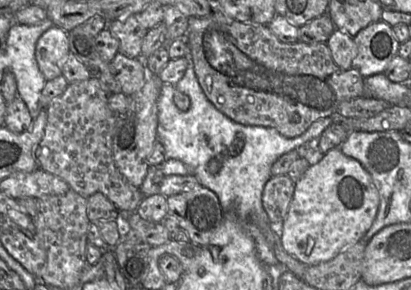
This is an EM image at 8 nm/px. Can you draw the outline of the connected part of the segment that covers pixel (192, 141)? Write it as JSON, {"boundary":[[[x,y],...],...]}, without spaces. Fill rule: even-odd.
{"boundary":[[[190,47],[189,53],[187,53],[184,58],[188,60],[188,67],[184,76],[174,85],[164,83],[157,101],[157,134],[158,141],[162,143],[165,149],[165,157],[166,159],[176,159],[183,162],[202,186],[210,189],[217,195],[224,216],[233,216],[253,238],[257,256],[264,265],[280,263],[269,246],[269,233],[272,233],[274,227],[271,225],[262,203],[264,187],[272,177],[271,167],[282,155],[300,147],[312,139],[320,137],[320,135],[335,122],[335,117],[326,117],[315,121],[305,133],[295,138],[284,137],[276,129],[271,127],[237,123],[217,110],[207,99],[190,61]],[[176,91],[189,97],[190,107],[186,111],[180,110],[175,105],[173,98]]]}

